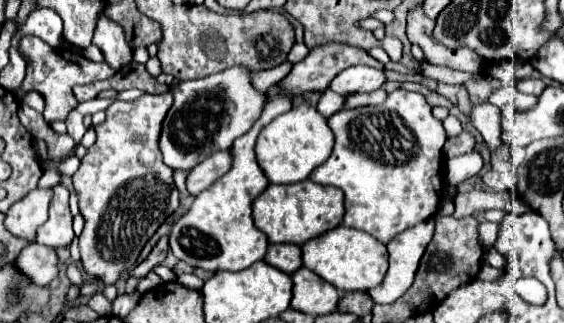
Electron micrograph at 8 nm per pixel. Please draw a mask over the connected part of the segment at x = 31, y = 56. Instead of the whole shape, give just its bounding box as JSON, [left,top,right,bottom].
[16,36,114,122]

